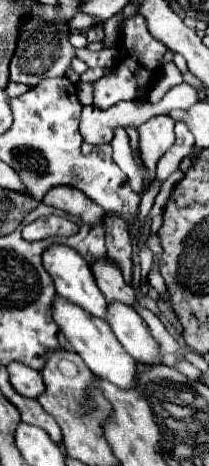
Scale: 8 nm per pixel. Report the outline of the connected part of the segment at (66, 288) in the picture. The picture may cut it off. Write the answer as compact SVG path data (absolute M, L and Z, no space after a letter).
M56 245L50 247L42 259L46 271L54 277L60 297L98 319L106 319L106 299L96 285L90 265L82 261L82 255L74 253L74 249L66 249L66 245Z

